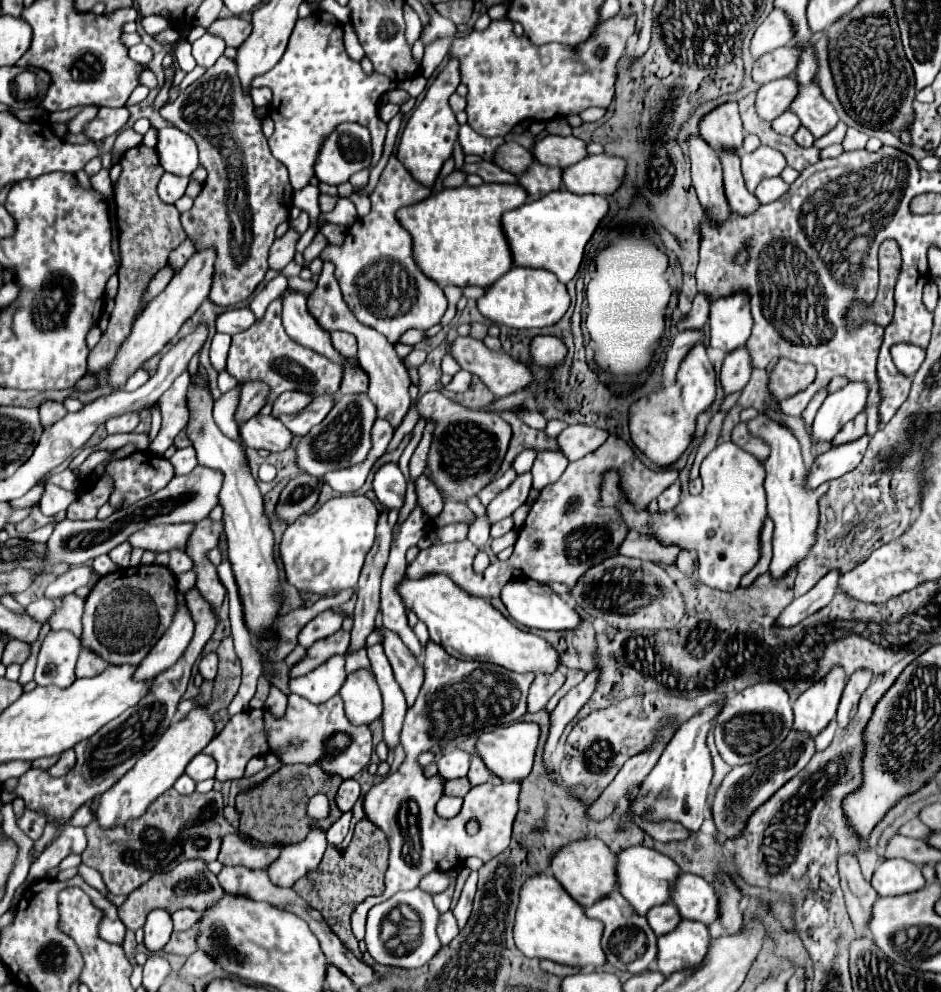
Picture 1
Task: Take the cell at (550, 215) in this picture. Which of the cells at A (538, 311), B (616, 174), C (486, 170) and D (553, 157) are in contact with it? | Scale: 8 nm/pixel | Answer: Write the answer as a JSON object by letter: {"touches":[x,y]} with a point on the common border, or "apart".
{"A":{"touches":[542,269]},"B":{"touches":[584,193]},"C":"apart","D":"apart"}

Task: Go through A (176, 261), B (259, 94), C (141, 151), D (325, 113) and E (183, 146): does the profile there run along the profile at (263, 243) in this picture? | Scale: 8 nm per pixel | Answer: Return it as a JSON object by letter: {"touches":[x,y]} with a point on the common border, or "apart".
{"A":{"touches":[192,244]},"B":{"touches":[251,98]},"C":{"touches":[183,227]},"D":{"touches":[281,163]},"E":{"touches":[192,138]}}

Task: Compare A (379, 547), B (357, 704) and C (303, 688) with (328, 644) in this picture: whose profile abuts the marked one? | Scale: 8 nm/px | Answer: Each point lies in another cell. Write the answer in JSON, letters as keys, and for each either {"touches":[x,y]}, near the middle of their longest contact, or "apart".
{"A":{"touches":[350,640]},"B":"apart","C":{"touches":[317,666]}}

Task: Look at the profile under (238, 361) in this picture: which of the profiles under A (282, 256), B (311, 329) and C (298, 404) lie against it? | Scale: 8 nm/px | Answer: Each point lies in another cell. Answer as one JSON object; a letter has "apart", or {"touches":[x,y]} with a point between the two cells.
{"A":"apart","B":{"touches":[300,343]},"C":{"touches":[293,391]}}

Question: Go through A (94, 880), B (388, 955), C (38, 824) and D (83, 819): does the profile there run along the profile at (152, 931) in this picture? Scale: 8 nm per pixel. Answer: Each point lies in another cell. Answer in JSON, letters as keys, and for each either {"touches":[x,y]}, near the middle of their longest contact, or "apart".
{"A":"apart","B":"apart","C":"apart","D":"apart"}

